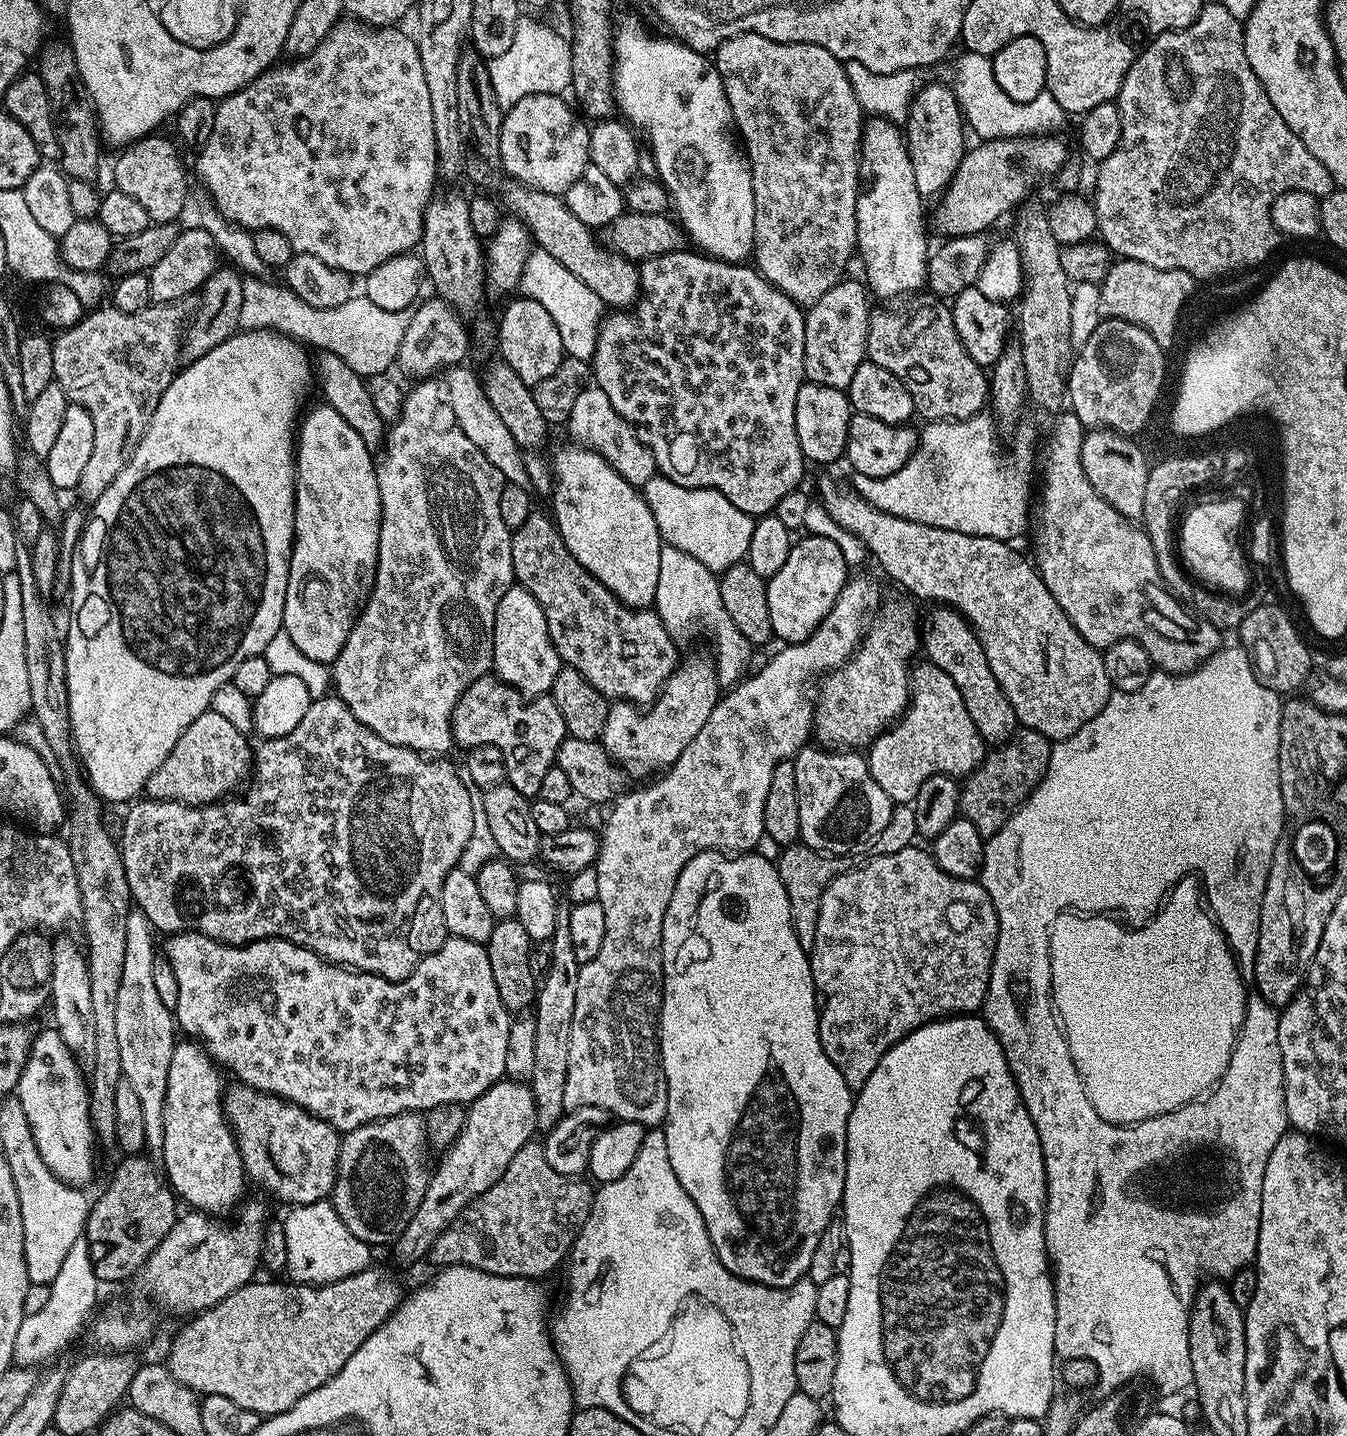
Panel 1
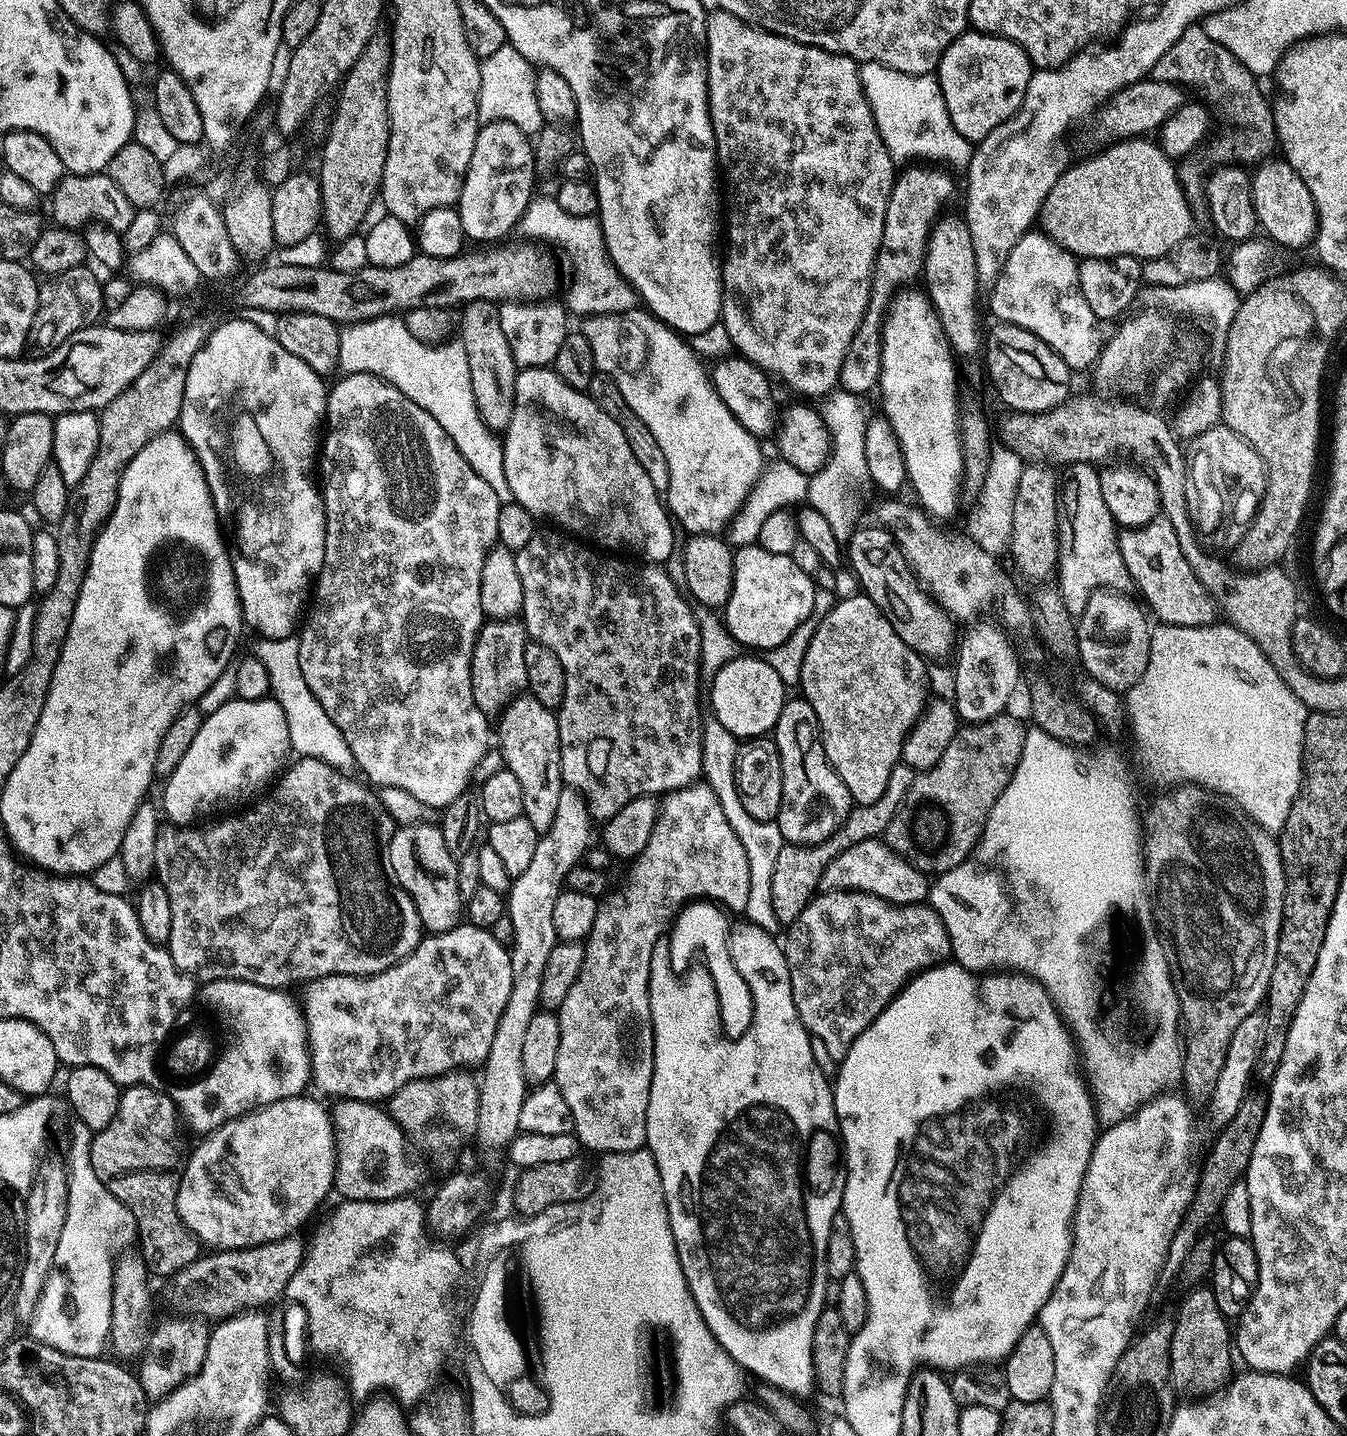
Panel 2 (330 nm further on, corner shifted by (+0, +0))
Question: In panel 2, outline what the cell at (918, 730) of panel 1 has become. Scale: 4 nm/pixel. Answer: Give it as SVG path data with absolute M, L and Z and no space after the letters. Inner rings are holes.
M863 594L848 596L845 600L838 601L829 612L825 611L823 613L823 620L810 642L805 662L802 664L799 687L804 688L804 692L802 692L803 699L808 700L810 706L814 706L814 714L820 723L820 740L824 744L826 758L832 769L838 774L838 778L842 778L846 790L850 790L853 801L857 805L873 804L878 802L878 798L882 798L882 790L886 790L886 782L890 782L890 774L894 770L894 766L901 763L904 755L904 740L907 739L908 733L912 731L920 716L926 711L926 701L929 699L928 672L924 669L924 664L926 664L925 657L910 646L906 646L906 642L902 642L902 638L898 638L892 623L884 617L882 610L878 610L878 606L874 606L874 602L869 596Z

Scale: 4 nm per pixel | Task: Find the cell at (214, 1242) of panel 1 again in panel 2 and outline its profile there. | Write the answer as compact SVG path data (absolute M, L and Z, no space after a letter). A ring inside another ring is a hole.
M307 1095L291 1096L285 1100L279 1100L273 1104L267 1104L265 1108L257 1108L255 1112L249 1112L246 1116L239 1116L237 1120L231 1120L207 1133L204 1140L192 1152L188 1165L184 1164L180 1173L180 1185L178 1186L178 1214L188 1231L200 1241L201 1245L212 1250L235 1250L238 1248L254 1248L260 1244L270 1244L275 1240L281 1240L284 1236L291 1236L312 1216L312 1211L327 1198L328 1192L333 1191L332 1176L336 1173L336 1143L332 1134L332 1121L327 1107L323 1108L319 1099L307 1100Z

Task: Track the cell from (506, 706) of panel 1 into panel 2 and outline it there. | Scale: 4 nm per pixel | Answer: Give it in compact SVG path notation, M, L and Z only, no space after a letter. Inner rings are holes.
M488 620L481 628L472 651L470 682L474 702L485 714L503 713L527 689L525 643L523 623L516 620Z

